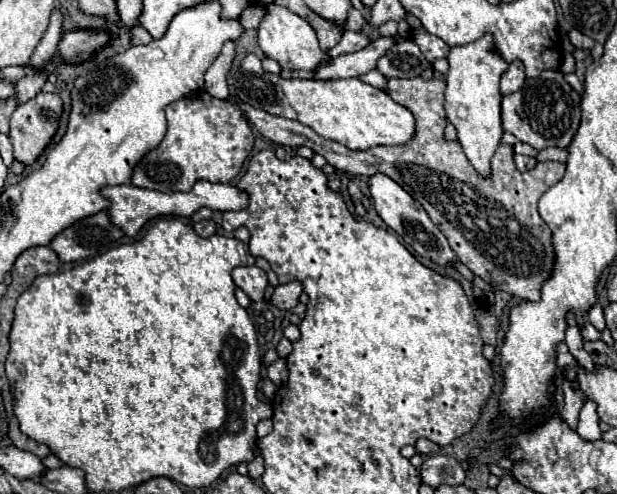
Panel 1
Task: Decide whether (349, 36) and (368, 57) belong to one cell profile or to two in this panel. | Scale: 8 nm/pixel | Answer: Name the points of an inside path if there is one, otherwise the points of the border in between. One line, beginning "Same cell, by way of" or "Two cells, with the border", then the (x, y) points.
Two cells, with the border (328, 59), (336, 58), (340, 55), (356, 53), (356, 51), (359, 51), (360, 49), (364, 49), (364, 47), (367, 47), (371, 42)

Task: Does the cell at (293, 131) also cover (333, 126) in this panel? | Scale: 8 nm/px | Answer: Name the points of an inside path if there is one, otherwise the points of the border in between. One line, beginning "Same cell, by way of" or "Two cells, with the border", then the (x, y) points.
Two cells, with the border (272, 114), (299, 121), (302, 125), (313, 129), (320, 137), (337, 141), (350, 149)

